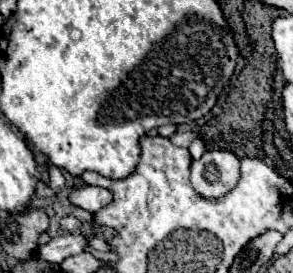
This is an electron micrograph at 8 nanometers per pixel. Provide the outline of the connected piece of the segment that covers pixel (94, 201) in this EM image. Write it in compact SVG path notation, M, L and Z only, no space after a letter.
M90 185L72 189L72 193L70 193L68 199L70 199L72 205L82 207L82 209L86 209L86 211L90 211L90 213L100 211L104 205L108 205L108 203L112 201L108 189L102 189L102 187L90 187Z

